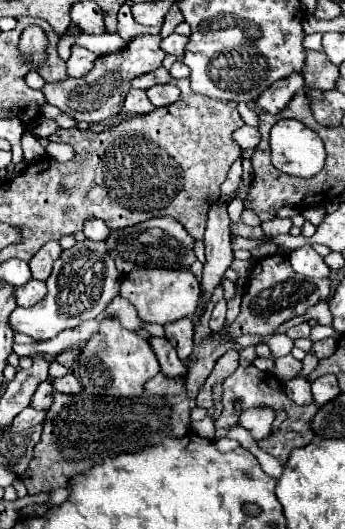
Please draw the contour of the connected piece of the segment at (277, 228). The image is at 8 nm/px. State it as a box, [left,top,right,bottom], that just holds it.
[262,217,292,237]

